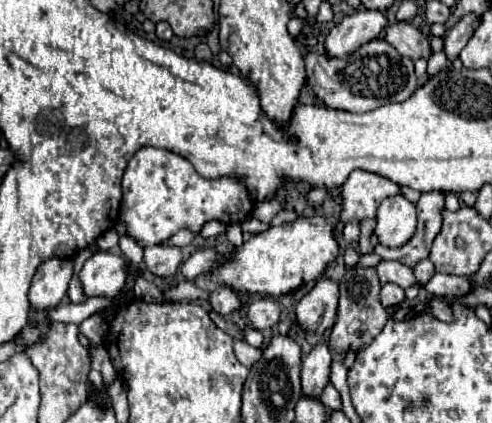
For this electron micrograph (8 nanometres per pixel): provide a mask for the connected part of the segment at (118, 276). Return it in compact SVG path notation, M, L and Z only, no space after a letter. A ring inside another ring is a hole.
M97 252L85 260L81 272L77 274L85 296L105 296L113 298L125 286L125 258L109 252Z

